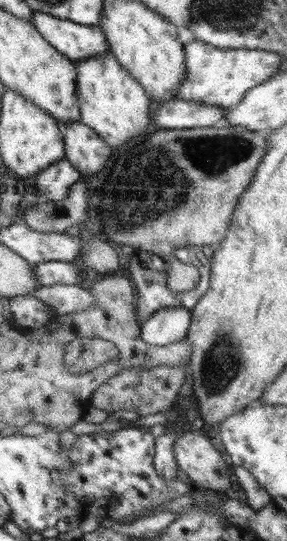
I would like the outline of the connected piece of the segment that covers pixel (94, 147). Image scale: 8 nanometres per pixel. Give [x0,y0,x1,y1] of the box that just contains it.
[62,121,112,177]

